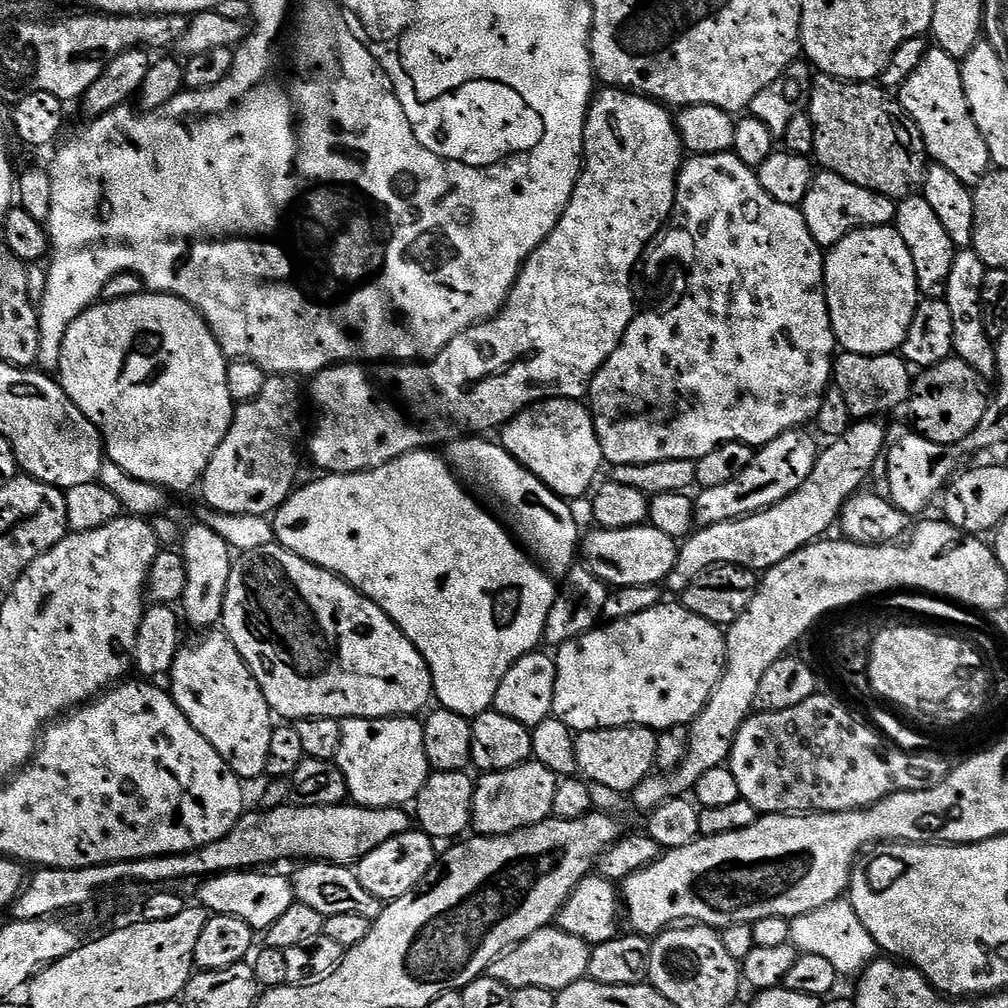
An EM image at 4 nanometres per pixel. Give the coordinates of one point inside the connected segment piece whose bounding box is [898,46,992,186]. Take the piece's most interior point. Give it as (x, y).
(933, 96)

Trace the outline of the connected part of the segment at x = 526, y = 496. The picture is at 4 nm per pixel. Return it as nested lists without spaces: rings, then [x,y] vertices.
[[[461,438],[451,441],[443,449],[444,456],[439,456],[436,452],[439,451],[417,450],[402,454],[386,462],[386,466],[378,466],[365,472],[351,472],[341,476],[321,475],[321,480],[316,480],[305,488],[297,487],[288,501],[276,509],[271,523],[275,543],[280,547],[298,554],[314,566],[340,576],[349,586],[357,588],[367,600],[374,601],[422,654],[432,675],[432,690],[439,707],[449,708],[452,712],[471,718],[492,708],[494,694],[498,694],[498,686],[502,678],[506,678],[506,670],[510,670],[510,666],[514,666],[518,658],[541,647],[546,614],[550,614],[550,606],[554,606],[558,585],[567,576],[569,568],[573,567],[575,560],[572,559],[575,556],[577,559],[582,533],[574,524],[569,501],[551,492],[535,474],[527,472],[504,449],[503,444],[491,444],[488,438]]]

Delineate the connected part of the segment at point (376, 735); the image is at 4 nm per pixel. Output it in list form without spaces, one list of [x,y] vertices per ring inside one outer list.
[[[393,716],[386,720],[345,720],[341,723],[342,742],[338,746],[338,754],[334,763],[342,770],[342,774],[346,778],[346,786],[351,803],[360,804],[363,808],[399,808],[408,806],[415,801],[416,796],[422,790],[422,786],[427,782],[430,775],[428,767],[428,759],[426,758],[426,750],[424,749],[424,726],[419,719],[409,718],[406,716]]]

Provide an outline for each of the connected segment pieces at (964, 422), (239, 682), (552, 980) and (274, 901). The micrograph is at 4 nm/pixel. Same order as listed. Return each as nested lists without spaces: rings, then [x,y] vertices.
[[[949,358],[933,368],[923,369],[912,381],[910,409],[916,419],[915,431],[942,445],[960,444],[982,422],[990,403],[984,397],[981,377],[966,362]]]
[[[220,630],[205,636],[208,636],[205,640],[200,640],[189,648],[188,645],[181,647],[180,653],[177,654],[170,673],[172,697],[182,714],[186,714],[190,726],[194,726],[194,730],[198,730],[198,734],[202,734],[202,738],[206,738],[206,742],[210,742],[210,746],[218,750],[218,754],[230,766],[233,774],[244,782],[256,780],[265,775],[266,762],[270,758],[270,734],[274,727],[272,707],[266,702],[254,674],[250,674],[234,642],[230,642],[230,638]]]
[[[549,926],[530,934],[530,938],[526,938],[516,947],[509,948],[490,965],[487,975],[510,989],[542,986],[542,990],[558,993],[566,986],[587,977],[591,953],[592,948],[582,942],[582,938],[574,938],[574,934],[566,934],[566,930],[558,926]]]
[[[245,870],[243,872],[219,872],[216,876],[207,877],[201,883],[204,885],[200,888],[199,907],[213,916],[242,918],[242,922],[246,922],[246,926],[250,926],[257,933],[267,933],[268,928],[274,926],[274,922],[278,922],[278,918],[282,918],[282,914],[286,914],[286,910],[290,910],[290,906],[294,903],[291,879],[287,875],[275,876],[272,872],[275,871]]]

